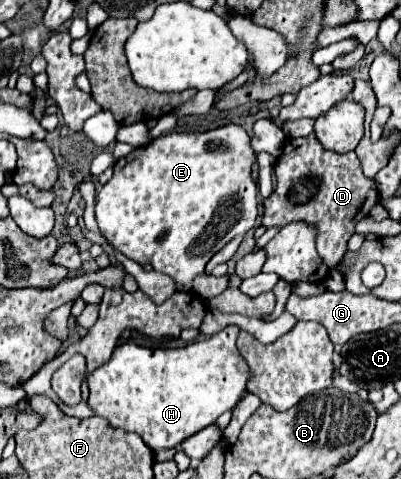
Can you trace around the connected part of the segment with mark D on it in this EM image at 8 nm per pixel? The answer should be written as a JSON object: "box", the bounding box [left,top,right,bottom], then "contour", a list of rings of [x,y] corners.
{"box":[263,135,379,267],"contour":[[[315,135],[303,139],[287,139],[283,153],[275,163],[277,187],[263,201],[263,225],[287,225],[291,221],[307,221],[319,227],[317,253],[327,267],[337,267],[337,261],[347,251],[347,241],[355,233],[355,225],[369,217],[369,211],[379,203],[375,179],[367,179],[353,151],[327,151]]]}

